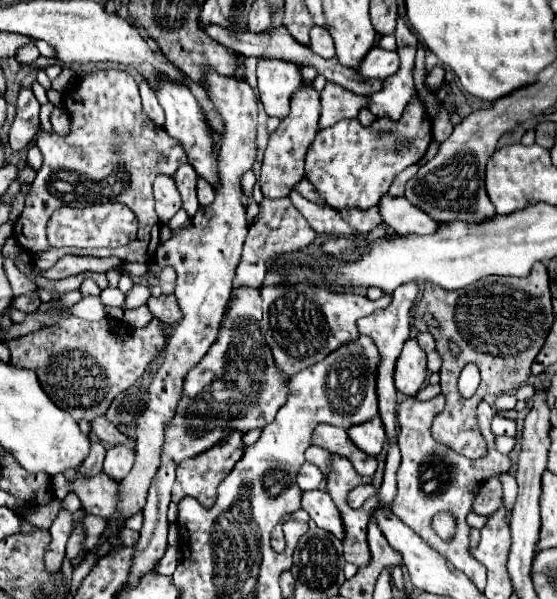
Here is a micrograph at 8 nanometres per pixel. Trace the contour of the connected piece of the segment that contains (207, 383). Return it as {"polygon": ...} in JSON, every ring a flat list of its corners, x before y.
{"polygon":[[238,289,234,301,230,305,230,313,224,321,224,327,210,347,210,351,202,357,198,365,186,375,182,399,178,401,178,411,174,419,166,423,164,445,160,455,160,467,150,483,148,501,144,507,144,525,140,529,140,539,134,553,134,563,130,569,130,583,136,583,144,573,154,569,154,563,164,555,166,535,168,535,168,503,170,491,174,483,176,467,202,451,218,445,230,433,240,431,248,433,252,429,266,427,278,409,288,399,288,377,274,367,274,357,270,347,264,341,260,331,262,319,262,297,258,289]]}

